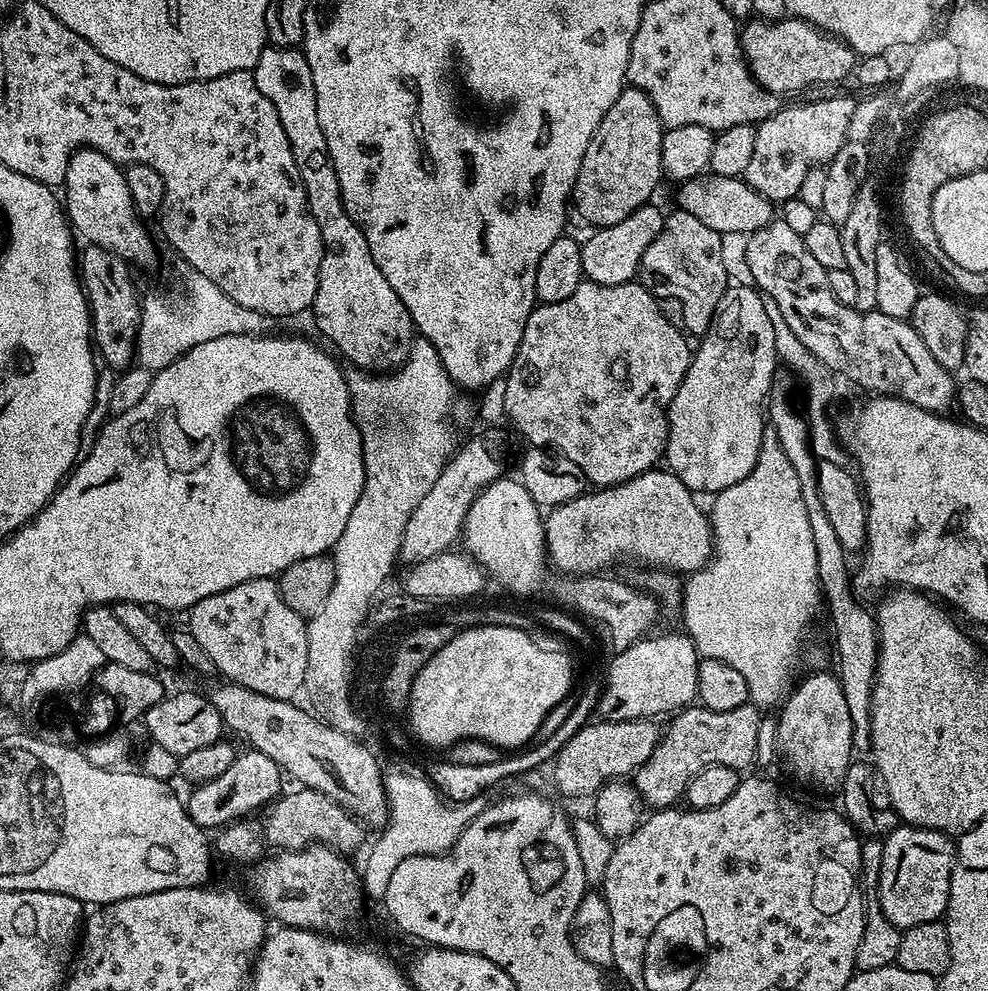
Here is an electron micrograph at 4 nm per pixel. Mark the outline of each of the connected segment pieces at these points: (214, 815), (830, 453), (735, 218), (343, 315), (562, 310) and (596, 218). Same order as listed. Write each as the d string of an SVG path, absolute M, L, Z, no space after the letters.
M250 748L248 752L239 753L234 763L226 768L225 773L218 778L203 781L195 785L196 788L186 796L186 807L190 818L199 828L211 830L219 829L241 819L244 814L261 806L266 806L277 799L284 786L283 769L277 766L272 758L262 754L261 751Z
M762 295L762 307L766 309L766 314L770 317L770 326L774 326L774 346L776 347L776 355L781 361L784 360L808 383L808 412L806 411L806 419L808 421L808 433L812 442L812 452L815 454L817 461L834 462L835 464L847 465L850 457L842 447L838 439L838 428L828 417L828 411L832 408L832 403L840 396L841 377L830 374L828 368L822 362L818 362L818 358L814 358L814 354L810 354L806 350L806 346L802 346L802 342L798 342L798 337L794 335L794 330L790 330L790 326L786 326L786 318L782 318L782 310L778 310L778 306L774 303L774 298Z
M707 172L703 176L683 181L679 188L677 207L693 214L694 218L698 218L720 235L742 233L749 236L774 218L773 203L754 191L741 177Z
M266 46L258 58L254 75L258 90L262 90L262 94L266 94L270 102L274 102L274 110L278 110L278 122L282 122L282 130L286 130L286 142L290 142L290 150L294 154L294 166L298 166L298 174L306 190L308 209L310 214L314 214L314 222L318 222L318 230L322 234L324 253L322 266L318 270L318 294L314 294L310 316L316 319L317 330L337 348L335 351L341 357L344 355L350 363L354 364L352 366L369 374L391 373L408 357L414 341L414 325L406 306L398 298L398 294L394 294L394 286L390 286L382 270L374 266L374 258L370 254L370 246L362 230L344 209L338 186L338 174L334 170L330 150L326 150L326 134L322 134L322 126L318 123L314 74L310 74L310 66L300 48Z
M581 279L579 286L562 302L553 304L537 303L532 309L530 318L526 318L526 330L522 330L522 342L518 346L518 354L514 354L514 362L506 373L506 394L504 395L504 415L528 439L529 445L561 452L578 470L582 470L585 481L592 486L611 486L623 484L643 472L655 469L661 463L664 448L668 444L668 407L686 374L688 364L692 360L693 349L688 348L689 341L681 329L668 322L660 309L660 301L652 293L644 289L643 284L633 282L618 286L602 286L593 280Z
M625 86L614 106L606 110L602 122L598 122L590 146L586 146L570 197L575 215L577 212L591 226L605 228L622 222L622 218L630 218L634 210L649 203L664 176L662 138L665 131L648 93Z

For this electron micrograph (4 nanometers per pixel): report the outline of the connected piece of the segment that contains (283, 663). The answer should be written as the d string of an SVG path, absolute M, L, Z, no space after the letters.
M258 578L250 582L242 582L238 586L230 586L230 590L222 590L218 594L210 594L210 598L202 598L187 613L186 626L198 638L202 650L213 662L217 673L225 681L246 686L246 690L254 690L258 694L266 694L266 698L292 700L301 695L306 666L308 665L308 630L305 617L294 614L280 593L280 585L272 578Z

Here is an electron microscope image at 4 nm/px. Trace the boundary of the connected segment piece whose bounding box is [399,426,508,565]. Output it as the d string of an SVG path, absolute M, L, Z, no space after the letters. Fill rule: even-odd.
M488 426L485 432L477 434L473 440L462 443L455 449L451 459L441 470L438 480L430 487L418 506L414 507L406 522L402 534L399 559L405 565L417 564L428 558L449 551L452 544L461 539L464 523L470 506L477 500L485 488L505 475L504 467L508 464L508 440L496 426Z

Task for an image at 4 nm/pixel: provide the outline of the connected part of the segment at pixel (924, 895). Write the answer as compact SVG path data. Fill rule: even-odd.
M901 823L887 836L883 837L882 874L880 875L880 905L882 914L894 927L901 930L922 926L922 922L940 920L948 911L950 898L950 878L952 866L956 863L956 844L946 832L935 832L932 828L913 828Z

